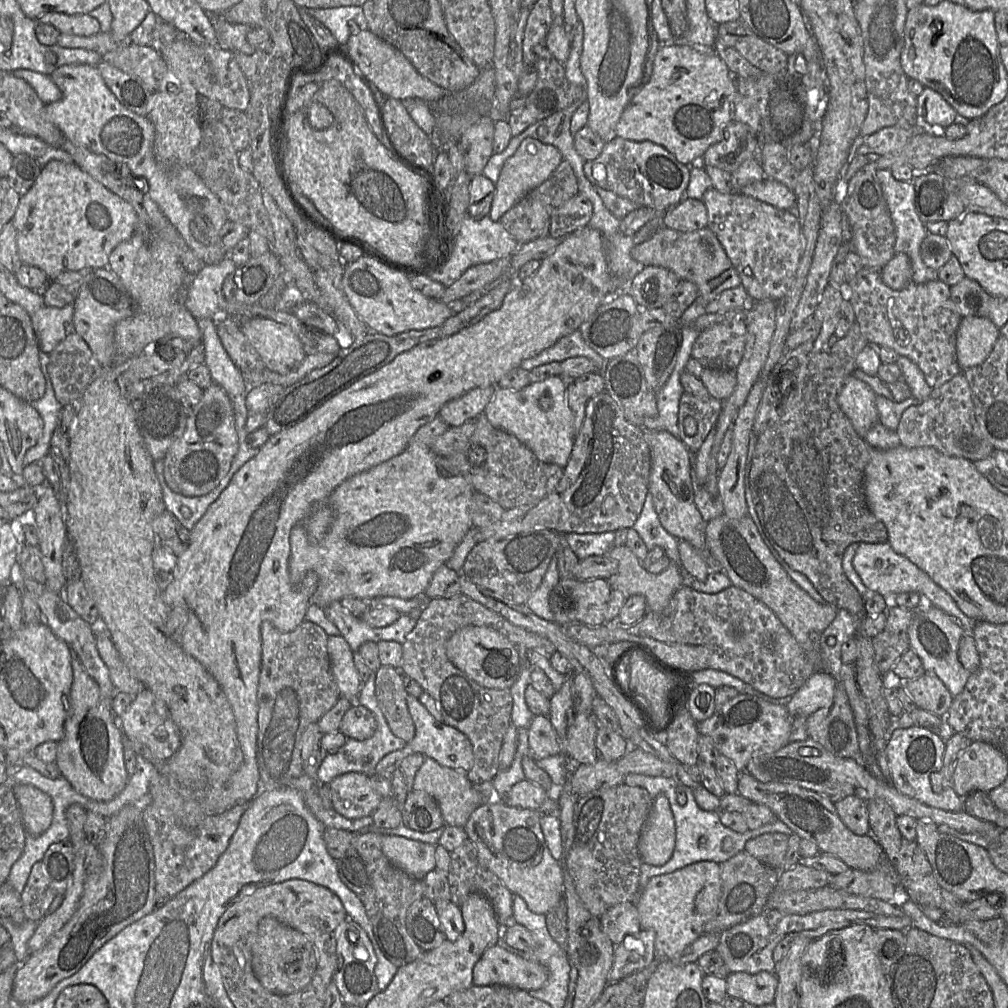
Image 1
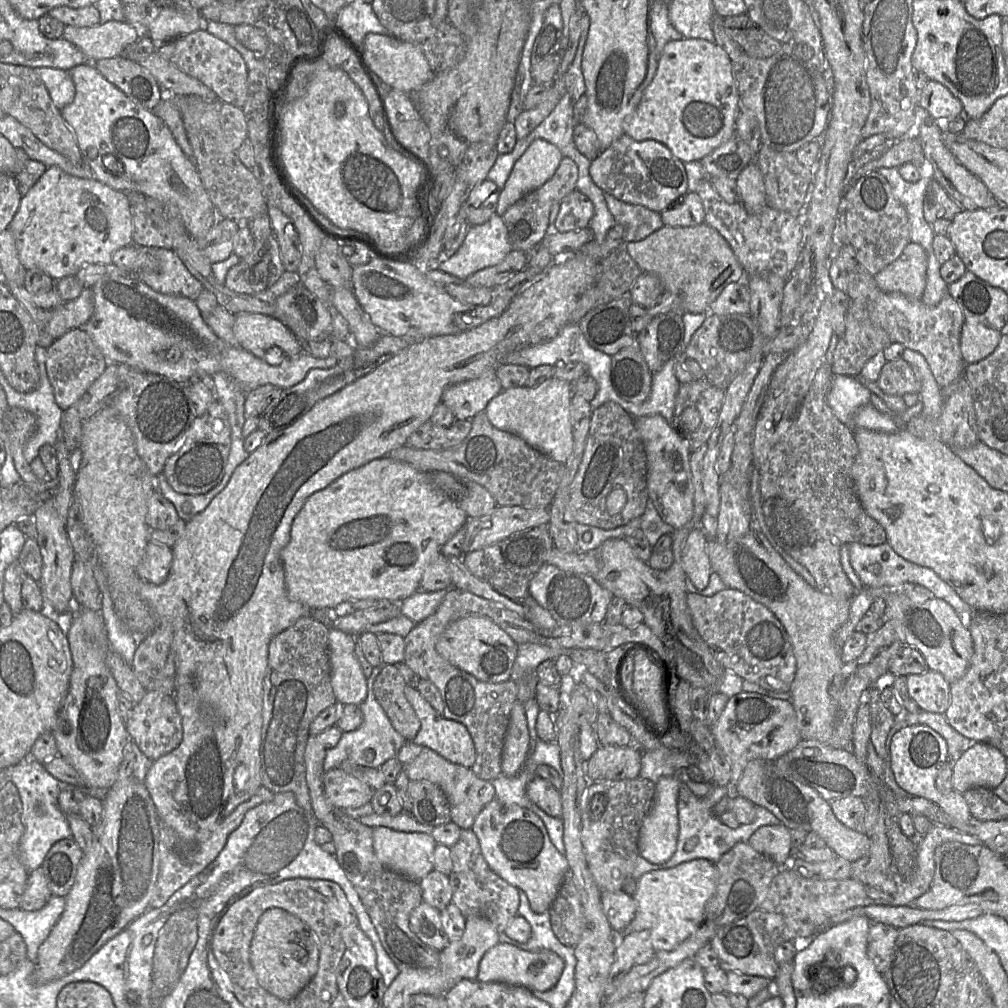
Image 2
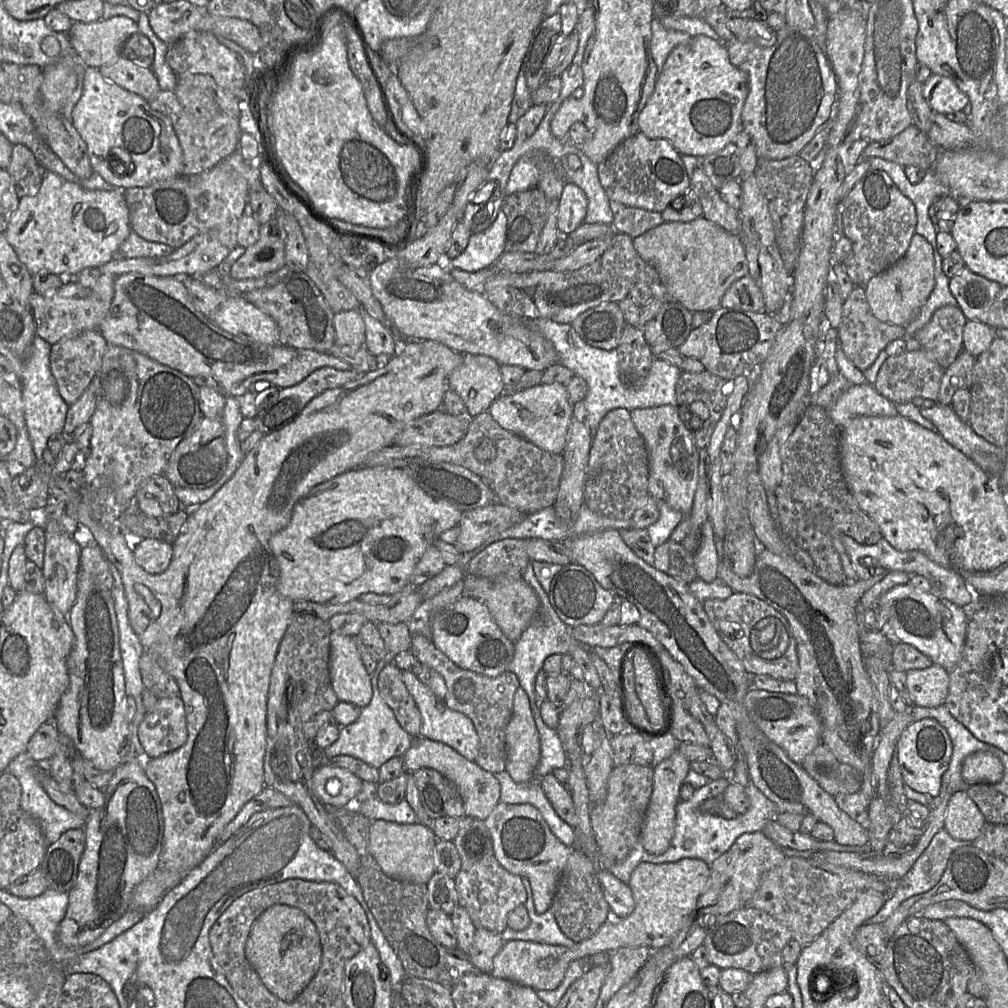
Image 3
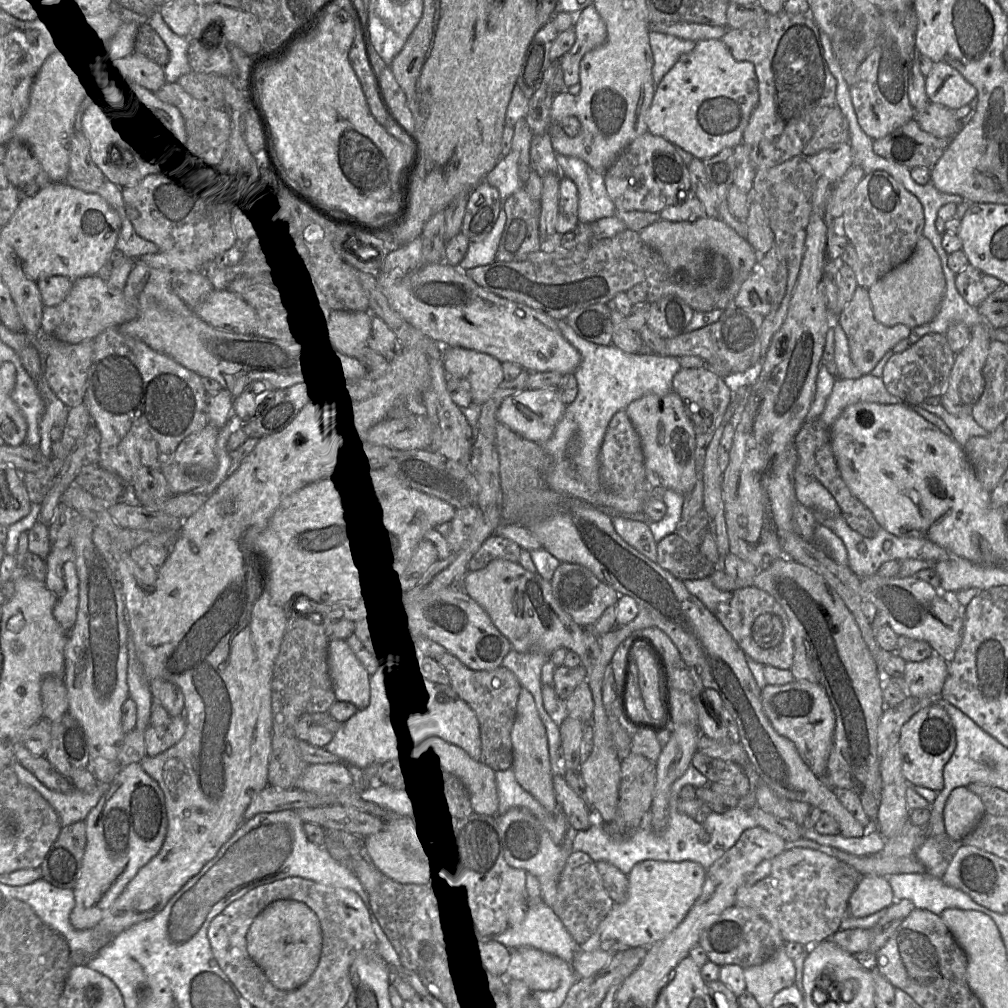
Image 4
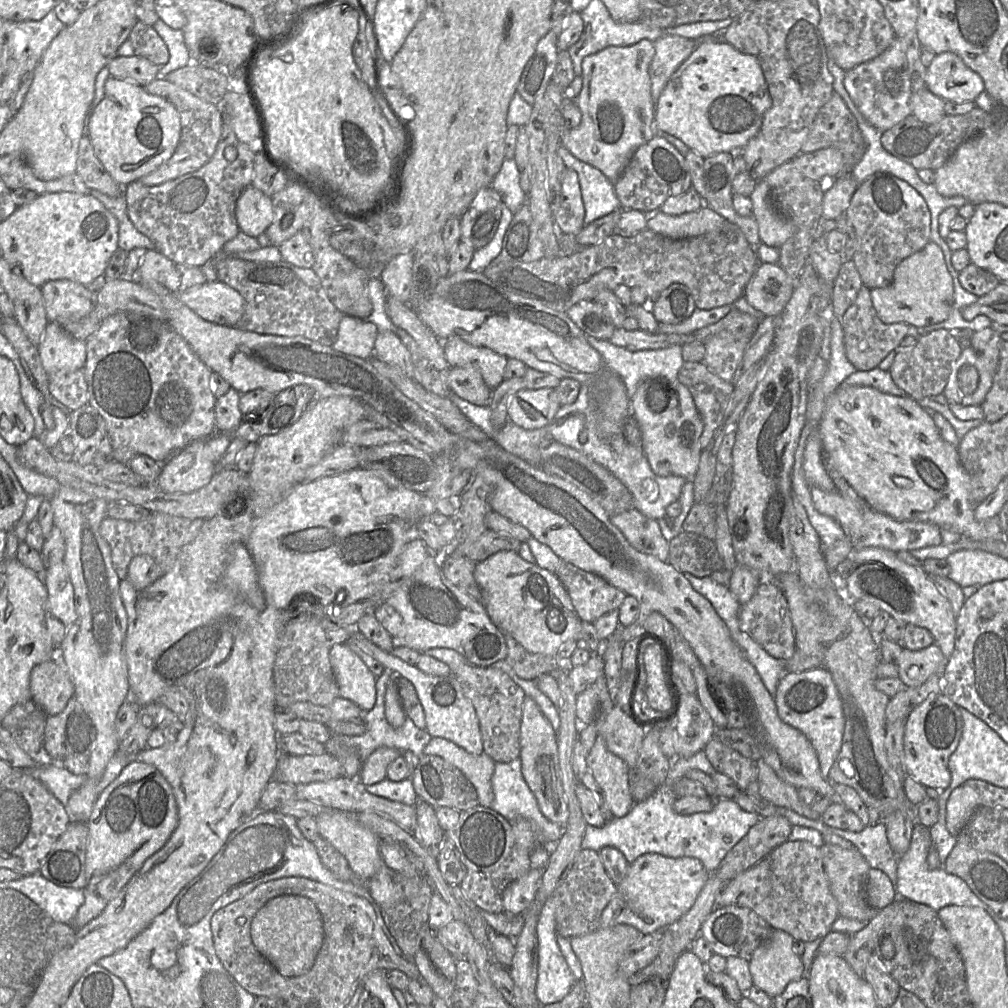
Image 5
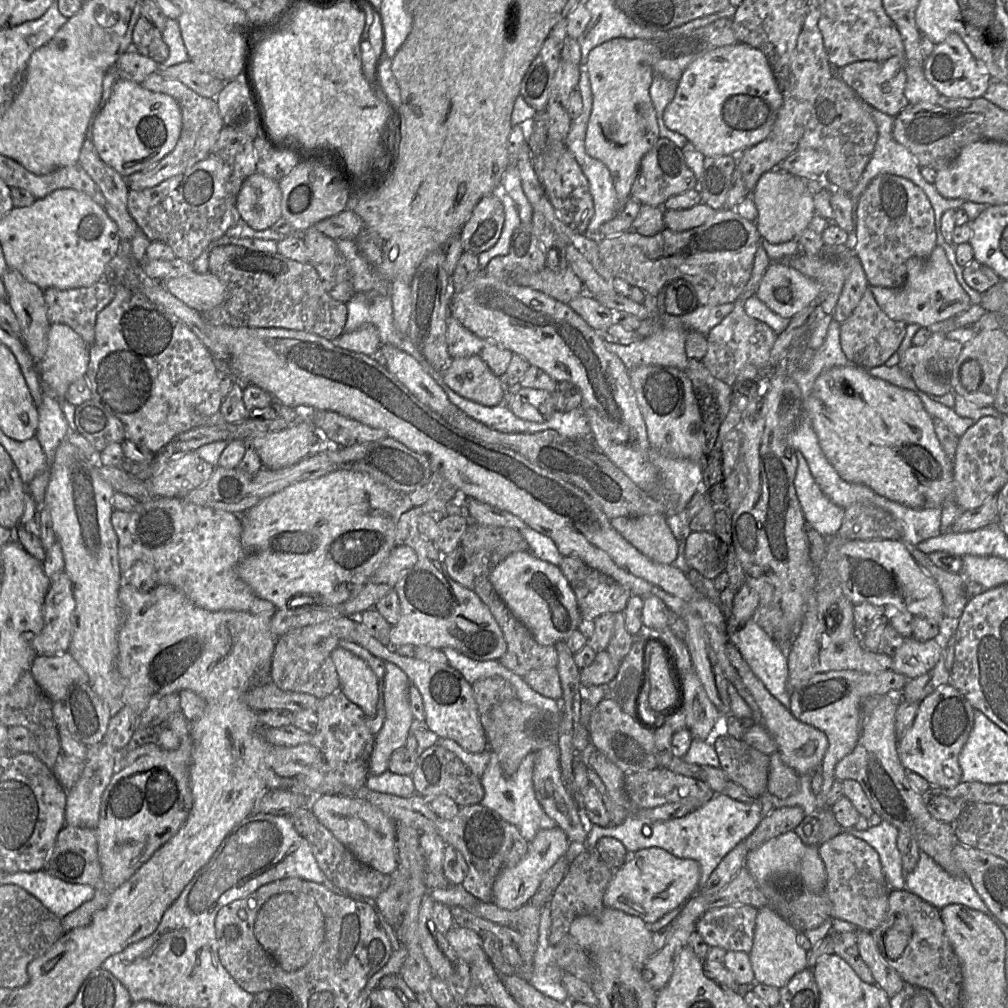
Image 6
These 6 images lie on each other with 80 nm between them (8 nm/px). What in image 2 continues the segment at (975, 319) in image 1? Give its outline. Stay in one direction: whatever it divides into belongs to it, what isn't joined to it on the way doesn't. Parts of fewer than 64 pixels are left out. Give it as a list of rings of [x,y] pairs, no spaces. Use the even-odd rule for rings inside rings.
[[[965,319],[961,330],[960,349],[966,365],[976,363],[990,355],[1000,338],[1000,331],[973,319]]]

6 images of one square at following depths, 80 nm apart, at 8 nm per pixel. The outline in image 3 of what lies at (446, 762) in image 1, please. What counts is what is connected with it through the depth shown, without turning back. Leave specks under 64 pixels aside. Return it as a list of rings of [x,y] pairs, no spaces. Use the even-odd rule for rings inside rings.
[[[401,671],[401,674],[406,689],[413,697],[421,715],[420,737],[446,744],[467,760],[474,762],[478,755],[479,738],[471,719],[460,712],[448,708],[444,700],[438,699],[413,673]]]

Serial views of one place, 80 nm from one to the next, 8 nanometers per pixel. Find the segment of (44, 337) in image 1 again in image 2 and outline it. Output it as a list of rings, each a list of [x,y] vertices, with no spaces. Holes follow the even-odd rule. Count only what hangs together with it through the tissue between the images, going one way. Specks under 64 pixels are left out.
[[[84,288],[79,296],[63,303],[47,324],[46,330],[53,339],[58,339],[72,329],[83,327],[94,311],[90,288]]]

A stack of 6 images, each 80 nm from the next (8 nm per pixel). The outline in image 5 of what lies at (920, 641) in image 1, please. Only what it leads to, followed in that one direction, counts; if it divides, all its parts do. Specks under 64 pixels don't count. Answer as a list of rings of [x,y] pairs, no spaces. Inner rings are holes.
[[[852,547],[837,571],[832,573],[832,579],[837,581],[836,588],[847,602],[854,604],[867,600],[906,625],[929,630],[947,661],[951,657],[955,648],[957,616],[944,593],[921,566],[909,565],[898,557],[898,553],[880,547],[861,550]]]

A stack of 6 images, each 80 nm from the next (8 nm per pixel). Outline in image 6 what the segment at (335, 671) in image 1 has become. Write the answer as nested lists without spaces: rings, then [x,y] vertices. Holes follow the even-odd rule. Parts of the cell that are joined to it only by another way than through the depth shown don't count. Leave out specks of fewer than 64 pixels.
[[[337,647],[330,654],[335,665],[339,690],[354,704],[359,706],[367,717],[377,714],[377,702],[379,697],[379,679],[364,660],[355,656],[344,648]]]

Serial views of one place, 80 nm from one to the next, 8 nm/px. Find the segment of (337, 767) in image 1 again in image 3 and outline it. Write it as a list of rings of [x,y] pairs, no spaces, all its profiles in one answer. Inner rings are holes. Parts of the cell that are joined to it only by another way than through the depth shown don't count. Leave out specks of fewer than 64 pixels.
[[[387,654],[377,662],[373,675],[371,675],[372,698],[370,703],[361,708],[358,719],[347,726],[340,728],[339,738],[324,750],[326,758],[339,755],[352,756],[364,763],[379,769],[385,762],[393,757],[403,757],[413,744],[413,739],[398,723],[392,709],[386,704],[378,689],[378,677],[382,669],[393,662],[392,655]]]

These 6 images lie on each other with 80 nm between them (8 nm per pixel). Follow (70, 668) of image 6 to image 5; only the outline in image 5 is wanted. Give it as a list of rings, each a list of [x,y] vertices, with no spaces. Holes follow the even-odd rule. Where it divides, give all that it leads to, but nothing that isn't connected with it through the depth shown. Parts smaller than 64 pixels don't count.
[[[60,659],[34,666],[30,674],[30,690],[32,700],[49,716],[62,712],[74,696],[74,685]]]

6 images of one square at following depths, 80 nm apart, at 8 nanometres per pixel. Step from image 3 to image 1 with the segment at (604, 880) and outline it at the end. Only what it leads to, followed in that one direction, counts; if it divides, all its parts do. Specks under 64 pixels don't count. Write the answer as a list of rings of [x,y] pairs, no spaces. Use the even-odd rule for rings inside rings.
[[[635,901],[623,902],[609,908],[600,918],[603,932],[616,946],[627,936],[635,936],[642,929]]]

